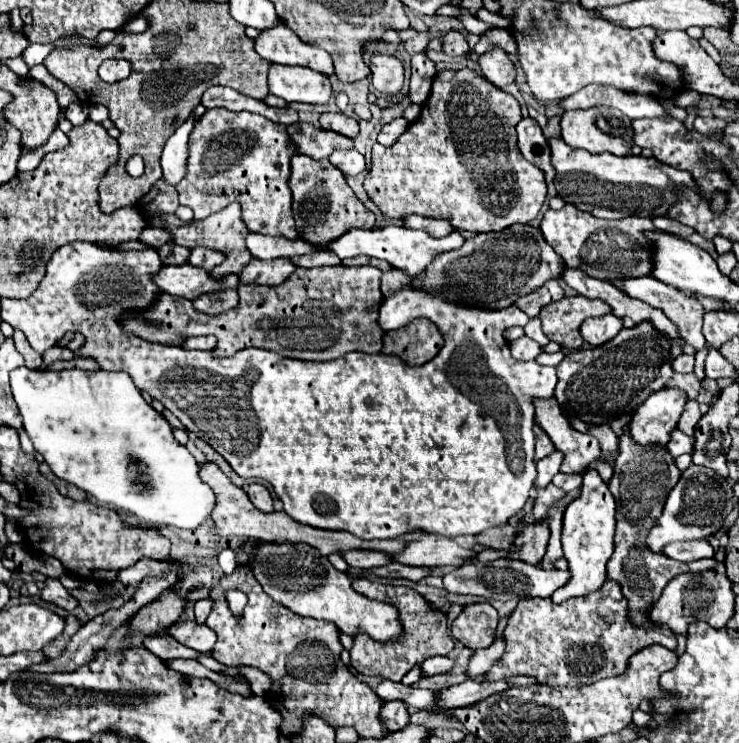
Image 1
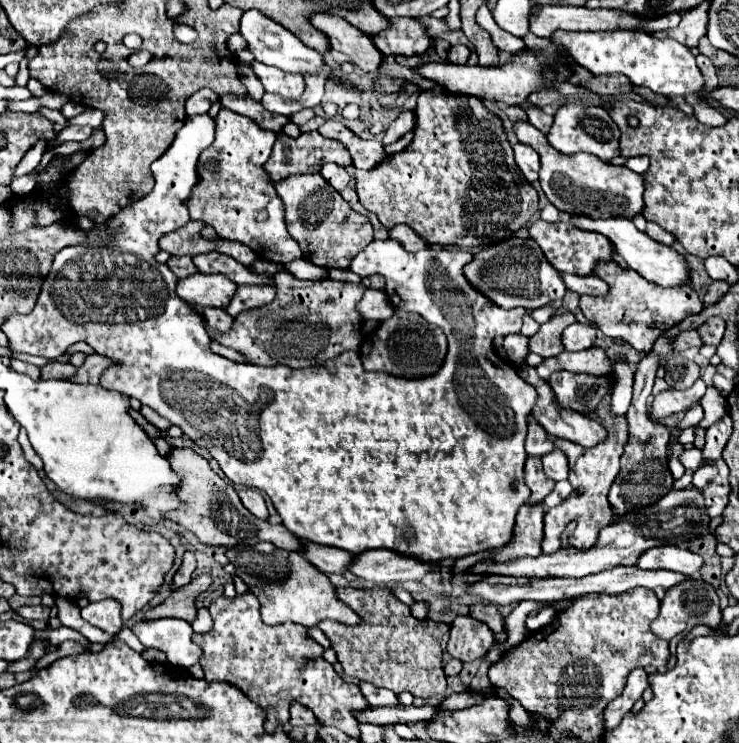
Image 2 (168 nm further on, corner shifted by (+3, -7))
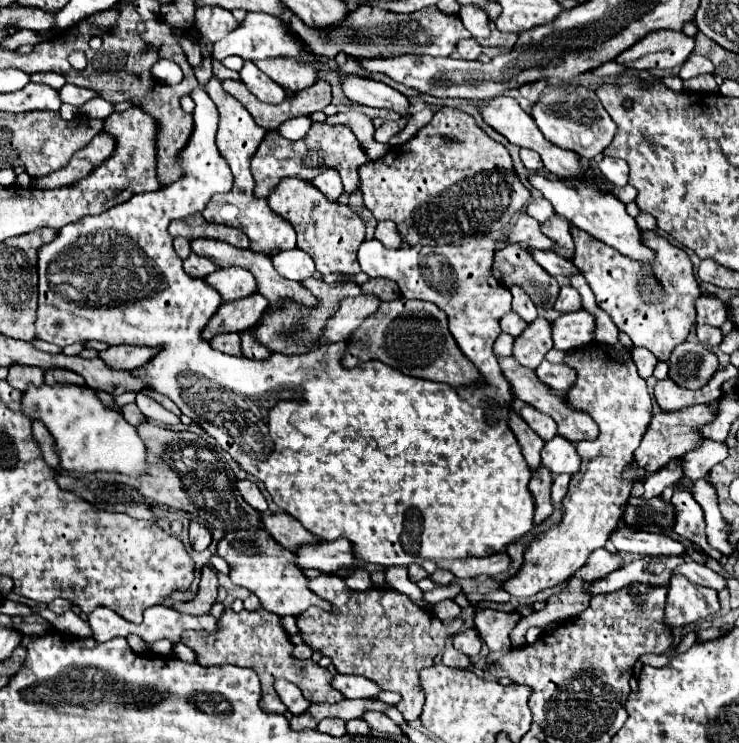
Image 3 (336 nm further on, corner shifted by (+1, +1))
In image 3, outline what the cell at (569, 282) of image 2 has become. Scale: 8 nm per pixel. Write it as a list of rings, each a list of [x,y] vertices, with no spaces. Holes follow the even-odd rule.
[[[531,249],[533,251],[533,259],[553,277],[557,275],[565,275],[565,277],[573,277],[573,275],[579,275],[581,271],[573,265],[573,261],[553,253],[553,251],[537,251],[537,249]]]

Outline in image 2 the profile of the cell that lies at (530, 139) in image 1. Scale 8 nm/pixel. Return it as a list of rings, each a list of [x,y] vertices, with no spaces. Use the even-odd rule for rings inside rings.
[[[515,145],[513,147],[515,151],[515,163],[517,167],[521,169],[523,177],[531,183],[531,181],[537,181],[539,179],[539,155],[529,149],[529,145]]]

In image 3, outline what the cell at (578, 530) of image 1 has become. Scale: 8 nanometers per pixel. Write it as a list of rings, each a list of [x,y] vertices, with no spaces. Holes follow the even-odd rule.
[[[489,607],[475,611],[475,625],[481,633],[481,639],[489,643],[489,651],[497,653],[507,653],[507,649],[511,649],[509,633],[519,621],[521,615],[517,611],[505,613]]]

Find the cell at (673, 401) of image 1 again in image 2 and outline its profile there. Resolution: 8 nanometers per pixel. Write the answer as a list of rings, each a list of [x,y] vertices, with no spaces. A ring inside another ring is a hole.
[[[703,379],[695,381],[695,385],[691,389],[687,389],[687,391],[675,391],[675,389],[661,391],[659,395],[655,395],[653,409],[651,409],[651,419],[661,421],[661,419],[665,419],[669,415],[687,411],[703,395],[705,395],[705,383],[703,383]]]

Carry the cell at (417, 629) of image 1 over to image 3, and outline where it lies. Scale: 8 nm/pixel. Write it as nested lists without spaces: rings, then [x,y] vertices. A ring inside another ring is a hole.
[[[319,575],[309,581],[309,589],[333,603],[333,611],[321,619],[299,619],[297,625],[303,639],[313,649],[331,657],[339,673],[363,675],[379,683],[385,691],[401,693],[403,699],[397,703],[397,709],[403,713],[405,721],[417,719],[425,703],[419,671],[433,665],[433,659],[441,651],[443,639],[439,631],[443,623],[395,589],[353,591],[343,585],[339,575]]]

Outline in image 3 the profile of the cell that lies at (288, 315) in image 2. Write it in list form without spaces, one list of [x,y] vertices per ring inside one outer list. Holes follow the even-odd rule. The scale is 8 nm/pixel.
[[[309,277],[309,279],[301,281],[301,285],[305,285],[305,289],[315,293],[317,307],[297,305],[297,301],[277,301],[277,303],[267,307],[267,311],[261,317],[261,321],[253,329],[253,337],[257,341],[261,341],[267,349],[271,349],[273,353],[277,351],[277,353],[283,353],[283,355],[301,355],[301,353],[309,353],[309,351],[319,349],[323,345],[321,337],[323,337],[325,323],[337,313],[341,299],[357,297],[361,293],[361,285],[357,285],[353,281],[329,285],[329,283],[321,281],[321,279]]]

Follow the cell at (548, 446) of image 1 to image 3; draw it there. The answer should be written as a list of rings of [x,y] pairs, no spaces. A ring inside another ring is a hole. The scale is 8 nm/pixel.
[[[525,405],[521,409],[521,417],[523,421],[543,439],[543,441],[551,441],[557,435],[557,425],[549,415],[537,413],[537,409],[533,409],[531,405]]]

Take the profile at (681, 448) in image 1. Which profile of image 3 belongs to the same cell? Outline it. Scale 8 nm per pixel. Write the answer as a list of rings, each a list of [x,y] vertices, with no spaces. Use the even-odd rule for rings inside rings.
[[[681,483],[673,485],[671,503],[675,505],[675,533],[689,539],[695,547],[703,549],[711,557],[721,559],[721,553],[717,549],[709,547],[709,543],[705,539],[705,519],[703,519],[703,511],[701,511],[699,503]]]

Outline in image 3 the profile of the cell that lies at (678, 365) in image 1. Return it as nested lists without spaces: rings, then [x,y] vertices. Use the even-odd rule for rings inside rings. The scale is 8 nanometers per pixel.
[[[683,341],[669,357],[669,379],[685,389],[703,387],[717,369],[717,357],[701,343]]]

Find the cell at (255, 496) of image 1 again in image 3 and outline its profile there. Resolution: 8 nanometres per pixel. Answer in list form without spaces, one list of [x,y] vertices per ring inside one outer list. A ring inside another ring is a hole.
[[[239,481],[239,483],[237,483],[237,489],[241,491],[243,499],[245,499],[249,505],[253,505],[257,511],[261,511],[261,513],[267,511],[267,501],[265,501],[263,493],[259,491],[259,487],[257,487],[253,481]]]

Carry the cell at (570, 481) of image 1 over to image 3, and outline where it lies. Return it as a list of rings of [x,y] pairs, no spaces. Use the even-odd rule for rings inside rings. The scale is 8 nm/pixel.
[[[561,473],[561,475],[555,475],[555,481],[553,481],[553,489],[551,489],[551,501],[553,501],[553,505],[557,505],[563,497],[565,497],[565,493],[567,493],[567,485],[569,485],[569,475],[565,475],[565,473]]]

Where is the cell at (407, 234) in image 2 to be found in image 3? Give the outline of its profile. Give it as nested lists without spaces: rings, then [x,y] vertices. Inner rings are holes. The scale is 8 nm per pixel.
[[[383,221],[383,223],[377,223],[377,229],[375,229],[375,237],[381,239],[381,243],[385,243],[387,247],[401,247],[405,241],[403,241],[403,235],[399,233],[397,225],[393,221]]]

